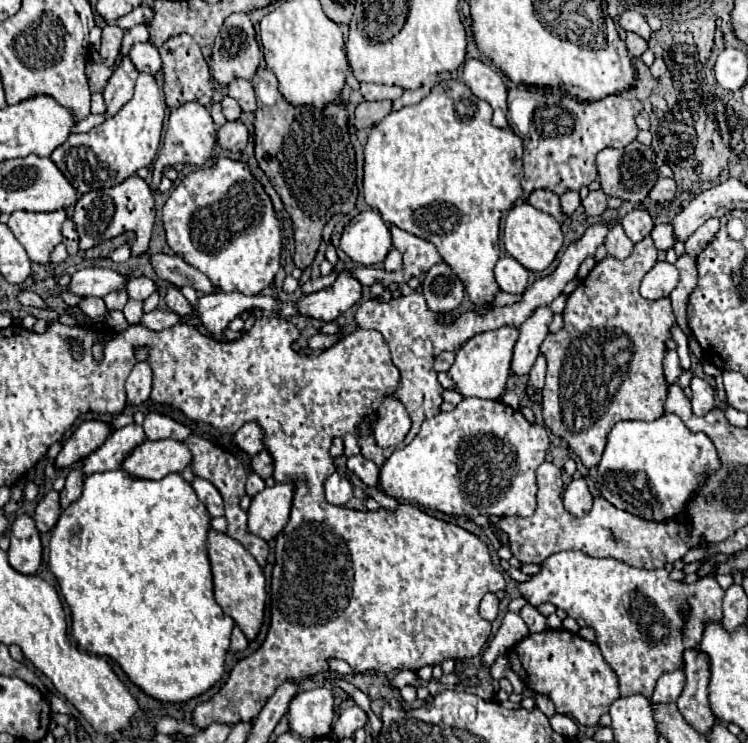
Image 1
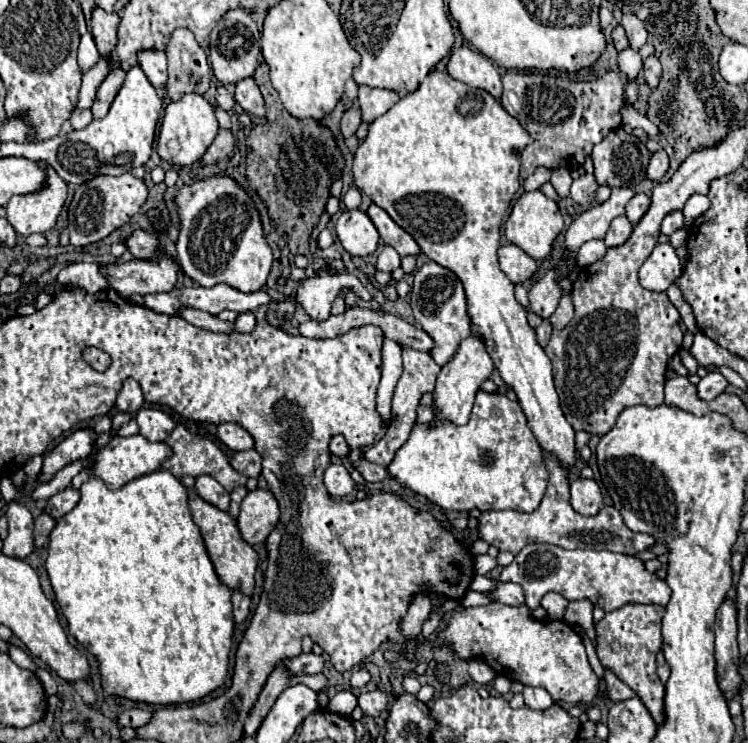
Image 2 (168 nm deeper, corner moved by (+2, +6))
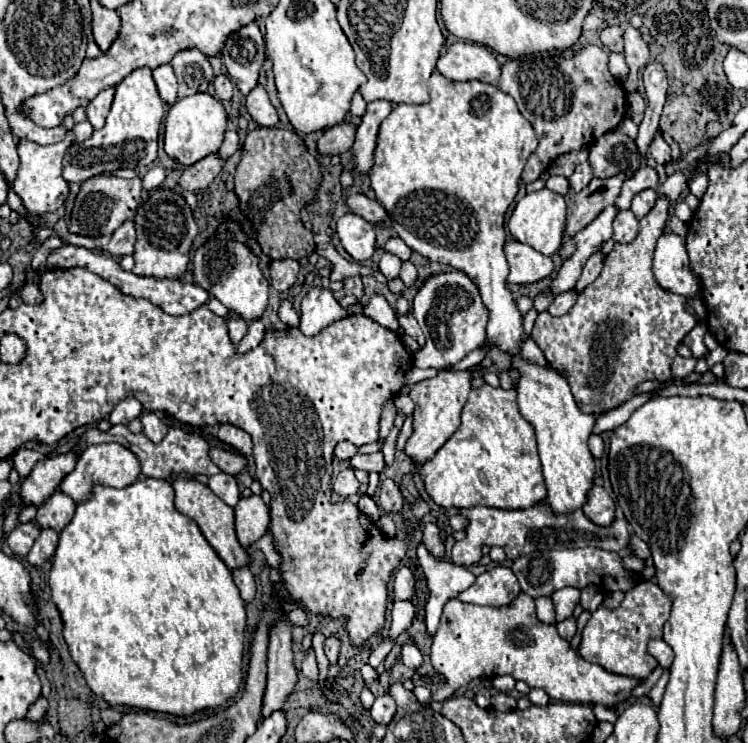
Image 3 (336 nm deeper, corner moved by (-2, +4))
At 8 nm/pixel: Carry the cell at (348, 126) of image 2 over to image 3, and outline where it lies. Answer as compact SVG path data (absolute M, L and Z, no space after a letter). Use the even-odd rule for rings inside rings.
M350 122L336 124L328 130L324 130L322 138L316 144L318 154L322 156L334 156L334 154L344 154L352 148L352 140L356 134L356 126Z

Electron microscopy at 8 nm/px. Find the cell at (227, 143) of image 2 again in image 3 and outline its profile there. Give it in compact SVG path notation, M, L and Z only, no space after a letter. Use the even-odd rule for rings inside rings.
M218 154L206 156L204 160L184 168L184 174L180 178L180 188L194 194L198 190L206 190L212 184L212 180L218 176L222 166L224 166L224 160Z

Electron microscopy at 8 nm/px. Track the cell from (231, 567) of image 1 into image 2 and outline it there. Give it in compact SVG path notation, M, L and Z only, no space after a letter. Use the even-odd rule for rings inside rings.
M190 492L190 510L192 510L196 526L202 532L206 550L210 554L210 560L214 564L214 570L216 570L220 582L224 586L228 586L230 590L236 590L236 592L242 592L246 596L252 596L252 592L254 592L254 574L256 574L256 568L258 568L258 554L240 536L240 530L238 530L236 522L226 512L216 510L214 506L208 506L194 492Z

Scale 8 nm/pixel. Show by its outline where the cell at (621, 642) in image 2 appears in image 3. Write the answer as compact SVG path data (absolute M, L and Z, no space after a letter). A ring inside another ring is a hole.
M640 580L626 592L618 608L606 608L602 604L596 612L592 612L590 620L580 632L578 654L592 664L600 664L608 672L648 678L650 672L658 666L656 658L648 654L648 642L652 638L662 638L664 622L670 616L670 606L672 602L656 582Z

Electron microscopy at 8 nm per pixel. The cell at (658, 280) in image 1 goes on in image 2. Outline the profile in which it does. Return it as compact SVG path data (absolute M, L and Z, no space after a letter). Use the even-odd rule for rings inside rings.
M658 244L642 264L638 278L646 290L664 292L682 272L676 250L670 244Z

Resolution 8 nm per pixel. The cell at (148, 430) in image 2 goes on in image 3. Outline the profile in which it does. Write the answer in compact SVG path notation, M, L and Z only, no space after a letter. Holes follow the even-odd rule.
M144 412L142 414L142 426L144 426L144 436L148 438L148 440L152 440L154 444L158 444L164 436L166 436L166 432L168 432L168 426L154 414L154 412Z

